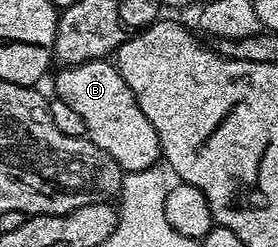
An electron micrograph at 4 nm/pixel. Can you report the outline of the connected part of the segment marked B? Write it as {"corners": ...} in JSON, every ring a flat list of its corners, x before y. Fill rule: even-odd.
{"corners":[[112,60,88,61,58,70,53,81,56,100,70,105,83,119,88,140,107,151,107,155,111,155,125,173,151,169,158,164,161,157,159,135,155,135,155,127,151,127,147,115,139,111,139,103,135,103,131,87,123,83,123,75,119,75]]}

